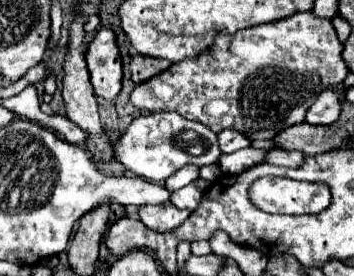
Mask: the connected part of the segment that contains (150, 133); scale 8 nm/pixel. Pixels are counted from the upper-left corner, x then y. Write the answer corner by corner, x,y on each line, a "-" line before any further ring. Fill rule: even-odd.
148,113
136,117
130,127
112,143
114,159
128,171
148,181
166,181
180,167
194,163
198,167
218,163
218,137
206,125
184,119
178,113
-
192,147
200,147
200,155
192,155

